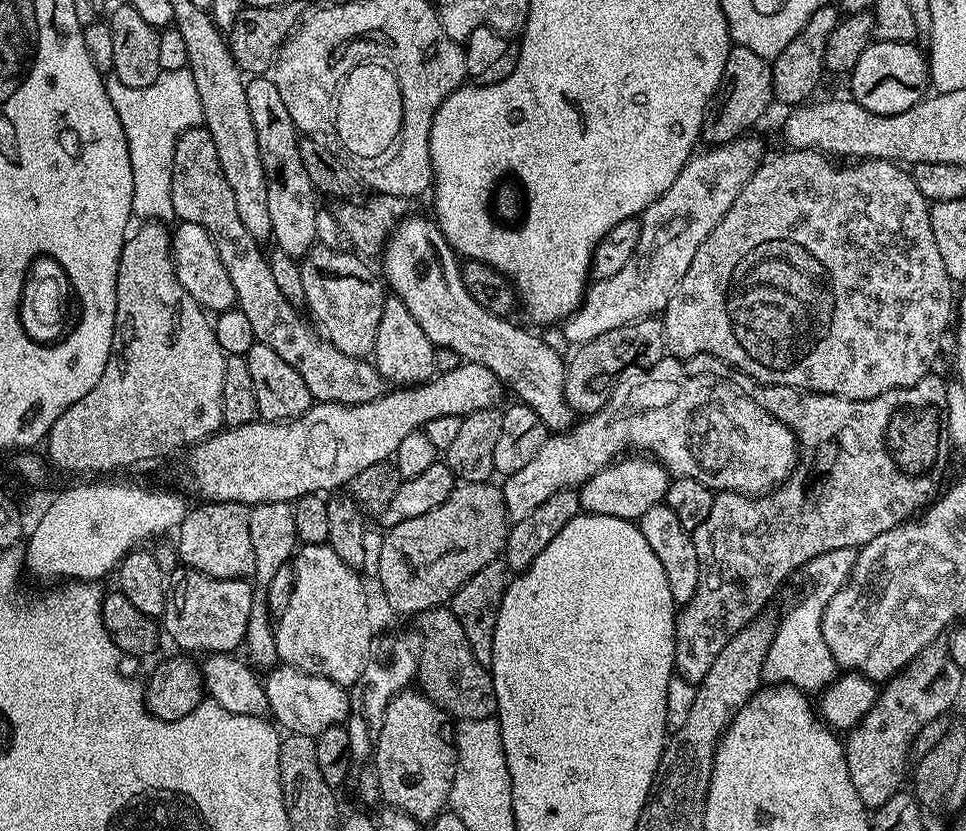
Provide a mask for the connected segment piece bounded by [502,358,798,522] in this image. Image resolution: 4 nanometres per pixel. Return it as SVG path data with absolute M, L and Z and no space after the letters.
M676 358L660 360L653 368L647 368L646 371L633 375L633 377L633 380L628 380L629 378L621 379L602 410L598 410L593 416L584 416L581 419L581 424L580 421L573 423L567 432L549 435L548 441L542 446L542 450L538 450L538 454L534 454L534 459L527 466L522 466L522 470L518 470L518 474L503 477L504 509L509 521L515 522L526 518L526 514L534 511L534 506L542 506L542 502L546 502L546 498L550 498L550 494L558 494L558 490L576 488L581 484L585 484L591 476L607 468L609 464L613 463L617 458L623 457L629 450L635 450L640 454L651 454L668 469L673 477L685 476L686 478L694 478L716 492L743 492L745 496L759 496L765 492L771 492L773 488L783 485L788 477L796 471L798 467L796 435L782 422L778 422L778 418L766 414L766 410L762 410L762 406L758 406L758 402L750 399L741 388L736 388L729 384L727 379L720 379L717 376L710 375L691 376L686 374L683 363Z

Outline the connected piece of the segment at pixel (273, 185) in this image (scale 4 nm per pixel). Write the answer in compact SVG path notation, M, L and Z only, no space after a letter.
M252 78L247 81L248 101L250 102L250 118L254 118L254 130L258 134L258 150L262 154L262 166L268 175L268 201L270 202L271 239L276 240L275 247L293 258L303 258L316 244L314 218L318 211L316 198L318 192L312 187L311 180L302 164L299 153L298 126L290 118L290 110L286 110L286 102L282 102L282 94L278 94L278 86L268 78Z

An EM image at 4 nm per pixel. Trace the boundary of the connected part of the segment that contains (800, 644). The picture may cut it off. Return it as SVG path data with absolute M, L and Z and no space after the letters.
M852 548L827 551L815 556L806 566L810 586L777 623L775 637L763 662L761 679L770 686L790 685L803 692L821 691L835 679L836 660L822 638L821 618L830 598L849 580L856 564L857 551Z

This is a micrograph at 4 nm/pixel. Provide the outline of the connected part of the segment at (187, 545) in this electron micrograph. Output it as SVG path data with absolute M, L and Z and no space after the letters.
M229 500L204 502L201 508L193 507L178 525L180 544L178 555L189 569L205 572L214 578L239 580L256 571L254 542L250 542L250 508L247 504L235 504Z

